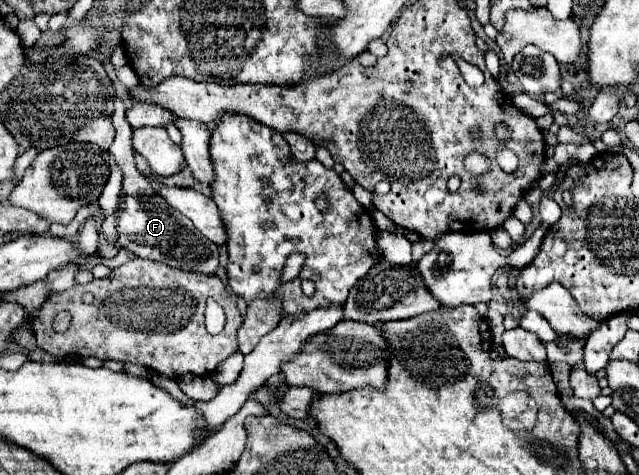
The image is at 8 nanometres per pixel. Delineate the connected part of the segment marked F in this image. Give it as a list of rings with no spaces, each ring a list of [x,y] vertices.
[[[115,99],[115,111],[111,115],[112,123],[115,125],[115,141],[109,147],[109,153],[115,157],[119,167],[123,169],[123,213],[117,223],[117,233],[119,233],[119,243],[127,251],[131,251],[135,257],[145,257],[153,259],[159,263],[165,263],[173,269],[181,271],[197,271],[205,275],[213,275],[219,267],[217,261],[217,245],[213,241],[207,241],[187,217],[183,217],[179,211],[171,209],[163,197],[155,193],[155,185],[137,171],[135,161],[133,161],[133,147],[131,147],[131,137],[133,137],[133,127],[125,119],[125,105],[121,99]]]

